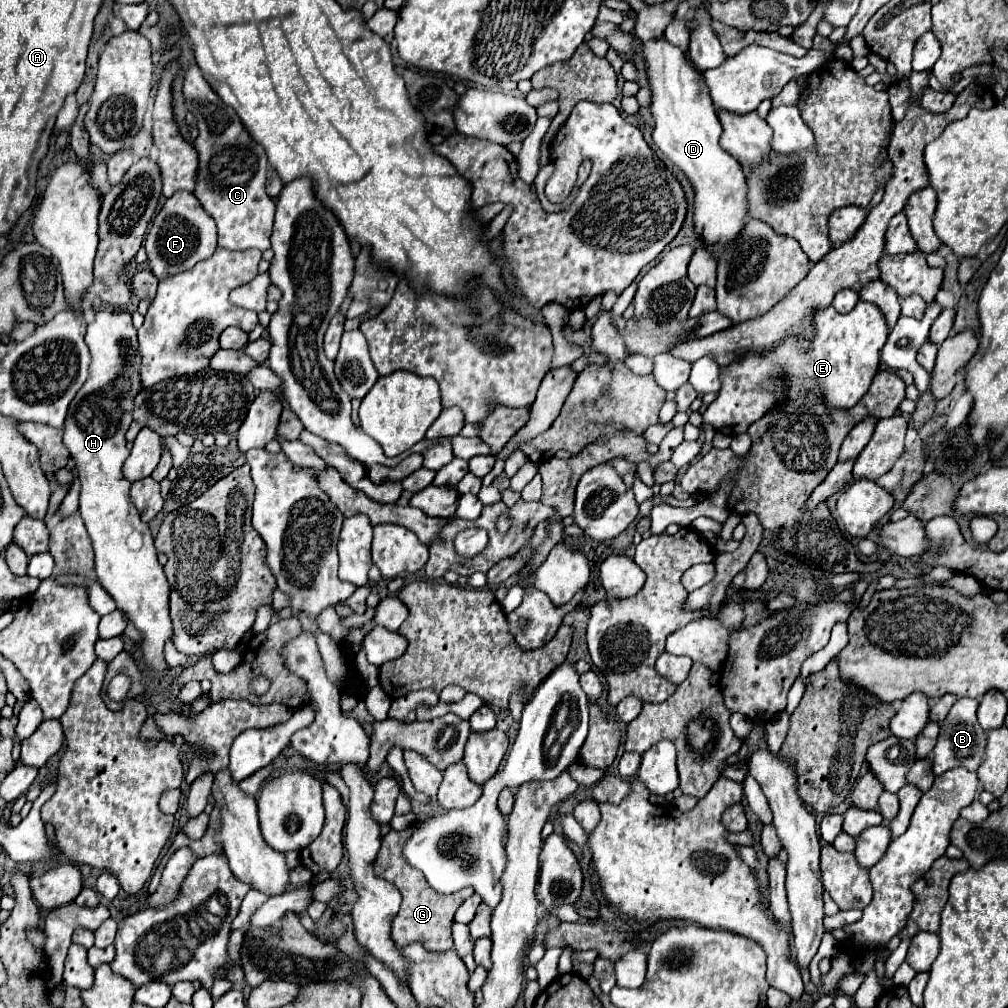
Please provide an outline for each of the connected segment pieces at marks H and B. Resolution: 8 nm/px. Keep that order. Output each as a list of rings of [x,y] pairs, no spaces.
[[[99,311],[95,313],[95,321],[87,325],[85,341],[93,355],[91,377],[69,405],[63,425],[63,443],[75,461],[77,477],[81,481],[79,511],[93,543],[97,581],[113,597],[117,609],[125,613],[127,621],[131,621],[141,633],[141,659],[153,673],[157,689],[167,675],[163,649],[165,643],[173,639],[173,625],[169,619],[169,583],[161,563],[157,561],[151,529],[139,519],[129,495],[131,483],[123,477],[123,463],[129,457],[125,431],[133,419],[131,409],[135,393],[141,389],[141,357],[133,347],[137,331],[129,313]]]
[[[957,699],[955,705],[951,707],[949,715],[945,717],[945,721],[941,723],[941,731],[939,731],[939,739],[937,745],[933,749],[933,773],[941,775],[953,767],[965,767],[969,771],[977,771],[981,761],[983,761],[983,751],[985,751],[985,731],[977,721],[977,711],[979,701],[973,699]]]

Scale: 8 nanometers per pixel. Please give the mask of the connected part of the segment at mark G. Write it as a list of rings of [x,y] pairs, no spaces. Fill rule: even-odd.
[[[409,825],[407,829],[403,831],[395,831],[391,829],[385,837],[383,837],[383,843],[381,843],[381,849],[377,853],[377,859],[373,863],[373,869],[375,869],[375,875],[379,875],[381,879],[393,883],[399,893],[403,895],[403,901],[401,901],[401,909],[397,913],[397,917],[393,919],[391,923],[391,939],[395,941],[395,945],[409,945],[409,943],[421,943],[425,945],[425,949],[429,951],[445,951],[445,949],[451,949],[453,947],[453,939],[451,939],[451,925],[453,925],[453,915],[457,911],[457,907],[467,899],[471,897],[475,891],[471,887],[465,887],[457,893],[451,893],[451,895],[441,895],[437,891],[433,891],[425,877],[413,869],[405,859],[403,859],[403,845],[405,841],[409,839],[409,835],[413,833],[413,825]]]

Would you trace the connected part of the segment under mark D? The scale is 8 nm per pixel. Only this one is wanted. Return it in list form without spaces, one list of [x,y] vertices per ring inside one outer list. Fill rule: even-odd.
[[[659,37],[641,43],[639,53],[645,59],[651,91],[649,109],[655,119],[653,143],[691,181],[695,189],[695,229],[697,233],[701,231],[701,239],[717,257],[719,249],[737,237],[737,233],[741,233],[741,225],[747,221],[745,173],[739,161],[719,145],[721,123],[715,105],[703,83],[703,73],[689,63],[685,51],[671,45],[665,37]]]

